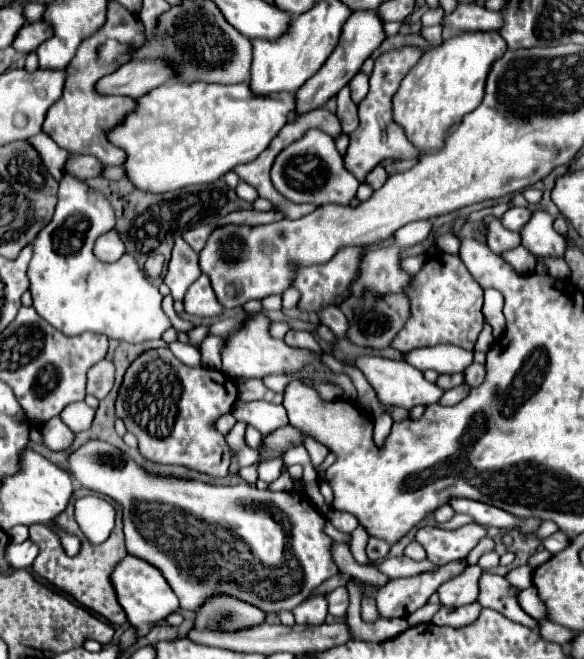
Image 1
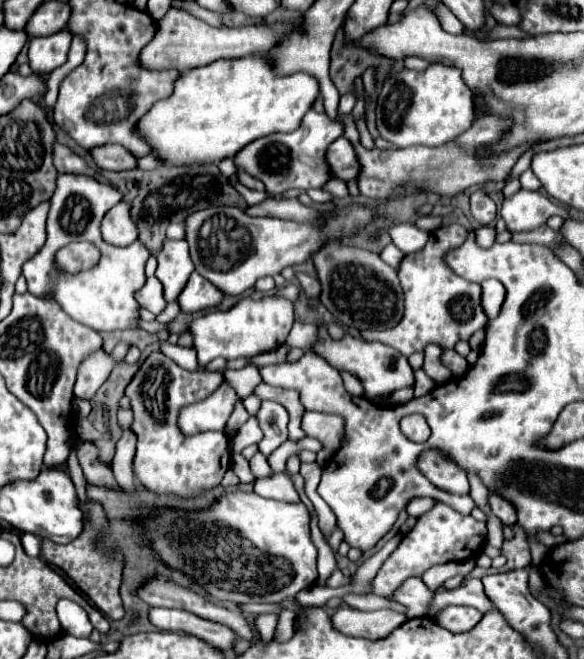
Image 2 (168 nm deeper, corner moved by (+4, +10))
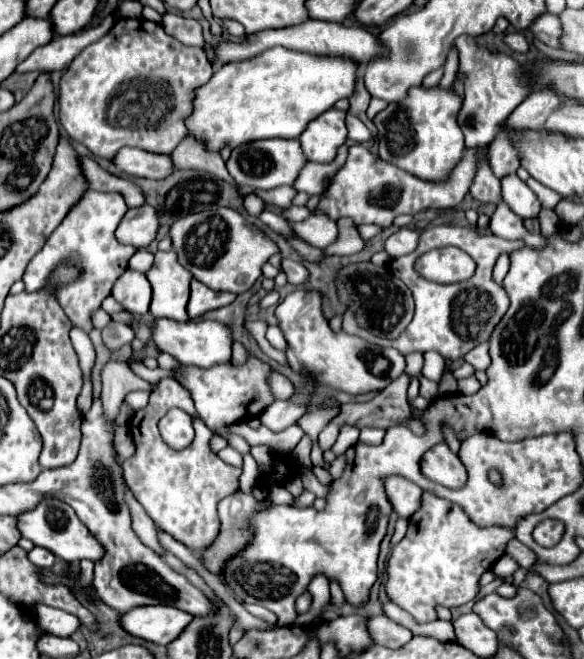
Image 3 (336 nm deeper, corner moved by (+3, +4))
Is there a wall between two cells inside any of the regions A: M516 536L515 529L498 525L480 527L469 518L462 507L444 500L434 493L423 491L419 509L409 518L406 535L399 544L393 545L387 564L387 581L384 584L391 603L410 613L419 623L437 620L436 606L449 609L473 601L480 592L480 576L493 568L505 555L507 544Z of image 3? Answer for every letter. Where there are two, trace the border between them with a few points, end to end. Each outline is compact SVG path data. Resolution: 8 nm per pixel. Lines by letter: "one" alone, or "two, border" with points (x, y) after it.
A: one

